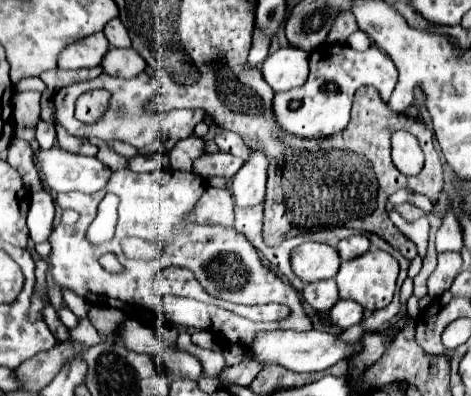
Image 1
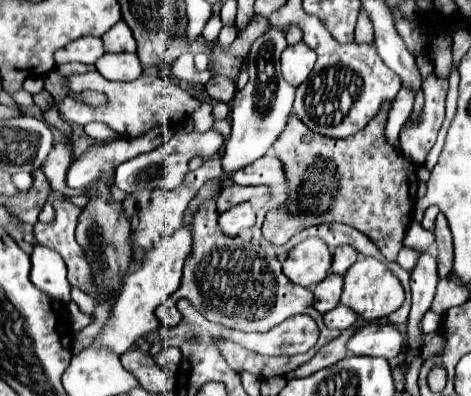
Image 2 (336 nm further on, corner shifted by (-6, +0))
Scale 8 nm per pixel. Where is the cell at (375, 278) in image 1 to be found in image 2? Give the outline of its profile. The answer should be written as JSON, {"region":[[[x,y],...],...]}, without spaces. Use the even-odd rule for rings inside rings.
{"region":[[[359,258],[355,266],[351,266],[351,270],[347,270],[347,274],[343,276],[341,304],[351,308],[363,320],[377,320],[377,318],[389,316],[403,304],[403,298],[405,298],[405,292],[401,282],[377,258]]]}

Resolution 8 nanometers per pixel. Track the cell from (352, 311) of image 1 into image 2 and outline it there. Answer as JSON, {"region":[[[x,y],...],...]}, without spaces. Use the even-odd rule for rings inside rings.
{"region":[[[341,304],[337,308],[333,308],[333,310],[329,310],[329,312],[323,314],[325,326],[327,328],[335,328],[335,330],[345,330],[345,328],[353,326],[355,320],[357,320],[357,314],[351,308],[341,306]]]}

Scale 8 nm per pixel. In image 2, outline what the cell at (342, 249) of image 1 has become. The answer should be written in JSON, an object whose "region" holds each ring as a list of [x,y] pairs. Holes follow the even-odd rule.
{"region":[[[339,246],[333,254],[333,266],[331,272],[333,274],[345,274],[349,270],[351,264],[355,264],[355,260],[359,258],[359,254],[351,248],[351,246]]]}

